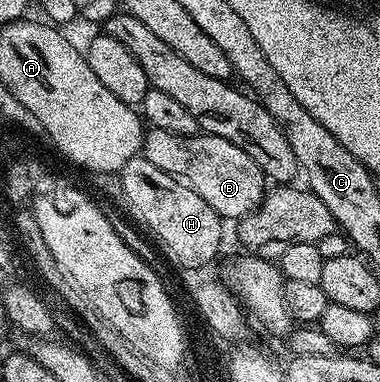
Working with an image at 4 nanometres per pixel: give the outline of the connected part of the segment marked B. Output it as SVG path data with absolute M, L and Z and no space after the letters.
M150 129L143 143L143 156L155 164L155 168L163 168L167 176L192 186L225 220L247 217L267 193L267 179L259 164L255 164L255 160L251 160L243 148L235 148L231 140L223 140L223 136L204 132L175 136L175 132Z

